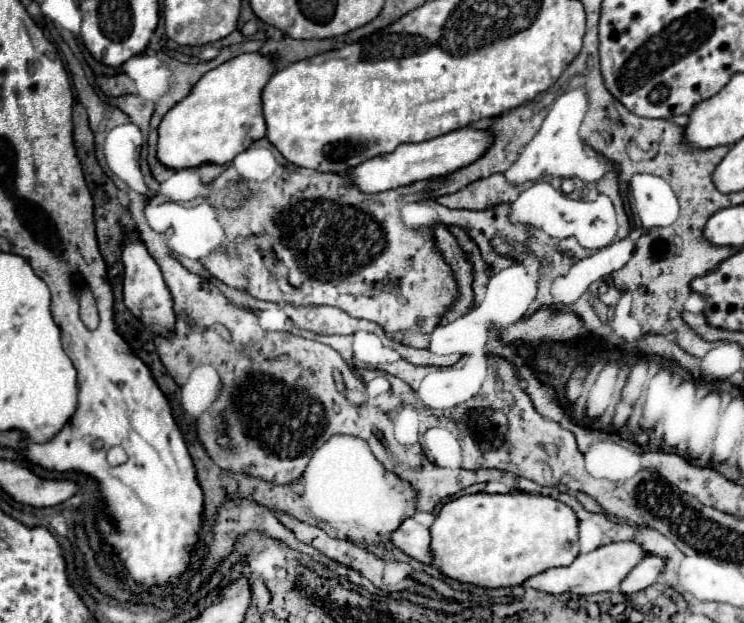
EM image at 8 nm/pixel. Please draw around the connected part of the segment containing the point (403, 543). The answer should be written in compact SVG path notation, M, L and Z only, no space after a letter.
M417 511L397 532L393 532L391 540L397 548L401 548L405 554L413 556L415 560L423 564L433 562L433 552L431 552L431 532L430 525L436 516L430 512Z

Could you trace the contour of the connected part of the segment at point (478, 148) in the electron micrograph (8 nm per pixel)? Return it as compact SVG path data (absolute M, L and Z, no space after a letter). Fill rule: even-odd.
M457 128L437 138L423 140L419 144L401 144L401 148L397 148L389 156L377 156L377 160L367 160L365 164L361 164L361 168L353 168L353 172L349 172L349 180L357 184L357 188L363 192L385 192L419 180L445 176L463 166L469 166L471 162L479 160L493 142L495 134L489 130Z

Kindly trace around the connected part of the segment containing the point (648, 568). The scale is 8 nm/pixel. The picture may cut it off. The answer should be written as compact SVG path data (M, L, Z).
M647 556L641 564L637 564L637 568L633 568L633 572L629 572L629 576L625 578L625 584L621 584L619 592L633 594L633 592L645 590L647 586L657 582L657 578L663 572L663 566L665 566L665 558Z

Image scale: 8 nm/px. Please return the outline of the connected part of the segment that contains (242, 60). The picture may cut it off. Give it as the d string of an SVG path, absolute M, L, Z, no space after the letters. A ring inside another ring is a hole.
M249 52L235 56L227 60L225 64L209 70L199 82L193 92L177 104L177 108L171 108L165 114L165 120L161 120L159 126L159 144L157 144L157 158L169 166L169 168L197 168L201 164L227 164L231 162L239 152L247 150L253 142L261 140L267 134L265 118L261 110L261 92L269 78L275 74L279 66L279 54L259 54Z

